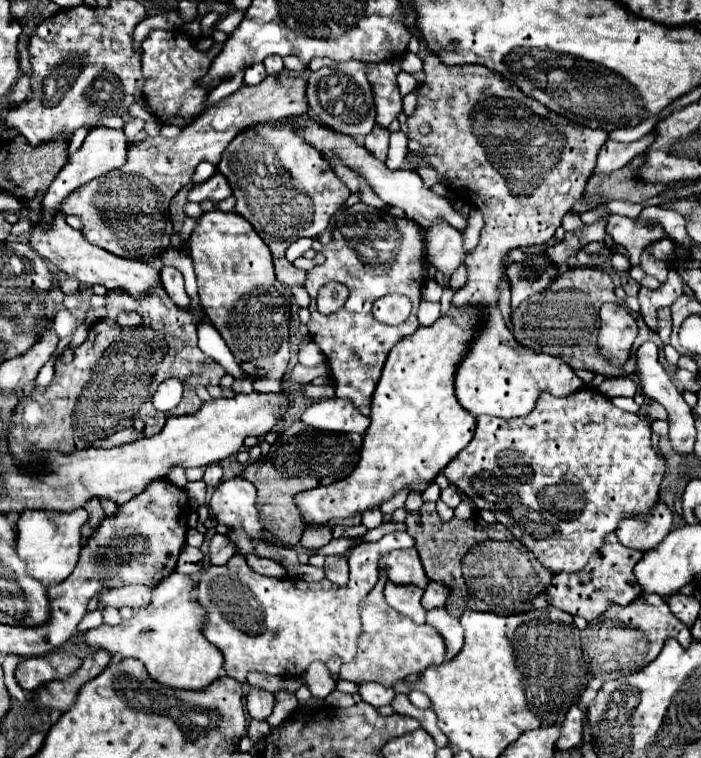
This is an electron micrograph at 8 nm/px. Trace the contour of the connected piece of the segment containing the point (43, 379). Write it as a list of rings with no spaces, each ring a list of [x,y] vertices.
[[[55,356],[40,369],[35,379],[35,387],[45,387],[51,383],[54,376],[54,366]]]

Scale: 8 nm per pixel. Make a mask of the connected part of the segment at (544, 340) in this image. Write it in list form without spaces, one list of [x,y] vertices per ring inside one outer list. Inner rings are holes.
[[[569,268],[567,272],[559,276],[559,280],[555,280],[555,284],[551,284],[547,290],[539,294],[533,294],[525,302],[521,302],[517,310],[513,310],[511,314],[513,334],[523,346],[559,356],[567,360],[571,368],[583,368],[603,376],[617,376],[621,372],[613,368],[599,354],[595,344],[597,332],[599,332],[597,310],[605,302],[617,302],[617,296],[613,292],[613,280],[609,274],[595,268]],[[563,340],[575,340],[575,342],[561,344]]]

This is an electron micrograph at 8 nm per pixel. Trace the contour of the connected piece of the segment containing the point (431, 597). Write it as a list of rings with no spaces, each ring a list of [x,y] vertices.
[[[429,582],[429,586],[425,588],[425,594],[421,598],[421,604],[425,610],[433,610],[433,608],[445,606],[445,600],[447,600],[447,588],[443,588],[437,582]]]

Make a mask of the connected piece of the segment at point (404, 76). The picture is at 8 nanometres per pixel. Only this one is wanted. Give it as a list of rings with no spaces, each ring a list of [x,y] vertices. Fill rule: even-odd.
[[[399,72],[399,76],[397,76],[397,82],[399,82],[399,90],[401,90],[401,94],[405,96],[405,94],[409,94],[411,90],[415,90],[419,84],[417,84],[417,80],[411,76],[411,74],[407,74],[407,72]]]

